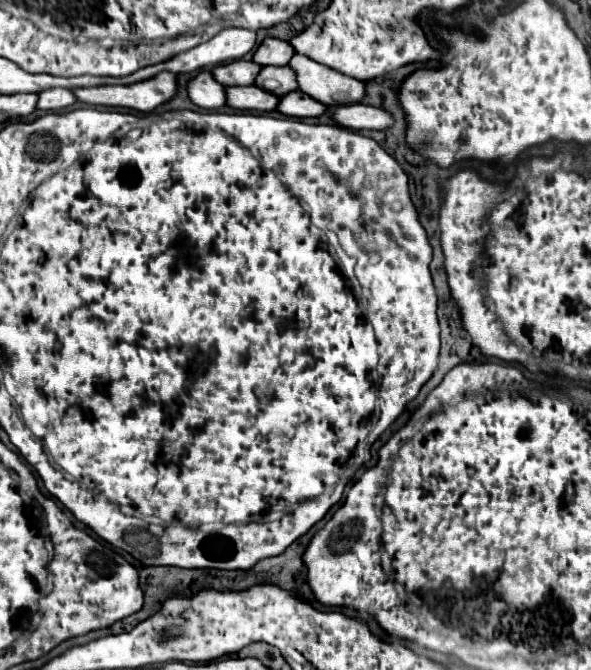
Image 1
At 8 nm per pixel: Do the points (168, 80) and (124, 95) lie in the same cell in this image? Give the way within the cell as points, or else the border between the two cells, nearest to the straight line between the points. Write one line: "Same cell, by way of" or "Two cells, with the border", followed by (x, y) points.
Same cell, by way of (146, 88)

